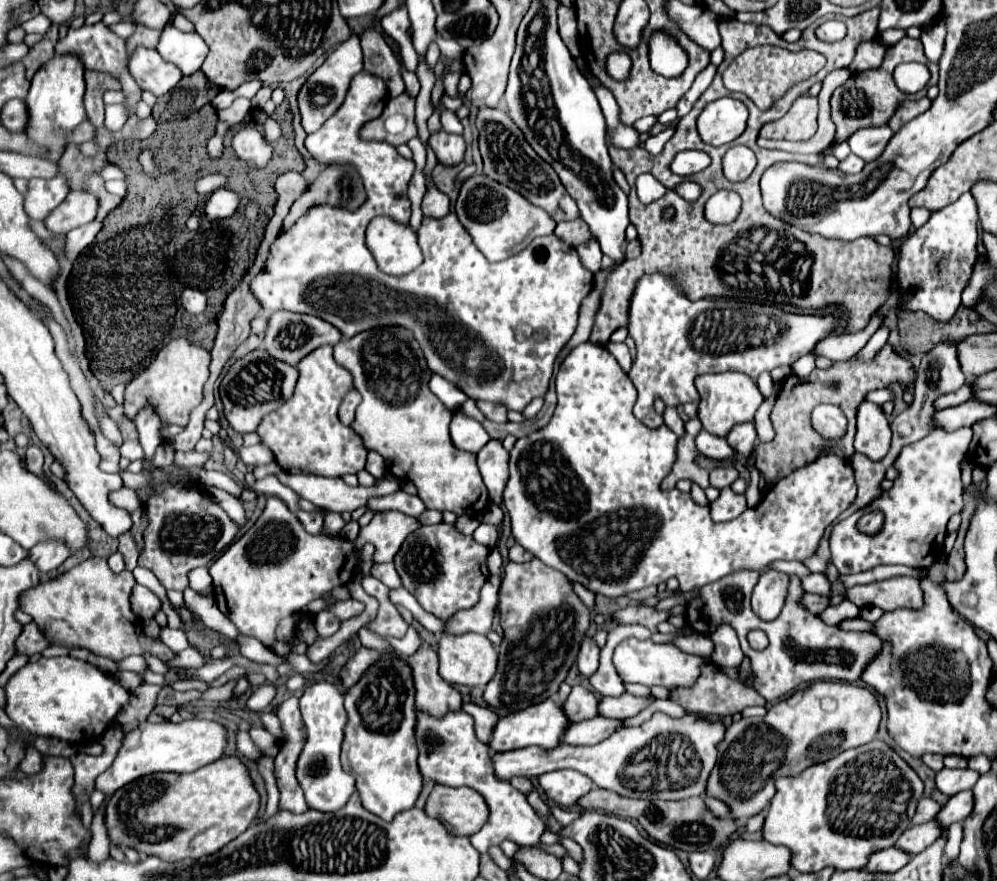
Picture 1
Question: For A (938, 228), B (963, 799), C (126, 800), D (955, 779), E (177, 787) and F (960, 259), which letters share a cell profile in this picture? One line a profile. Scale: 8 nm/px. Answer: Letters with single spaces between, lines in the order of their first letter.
A F
B
C E
D

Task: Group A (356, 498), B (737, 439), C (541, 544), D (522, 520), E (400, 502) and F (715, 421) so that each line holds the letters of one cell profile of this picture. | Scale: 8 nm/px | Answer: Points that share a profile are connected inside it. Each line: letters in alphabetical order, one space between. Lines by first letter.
A
B
C D
E
F

